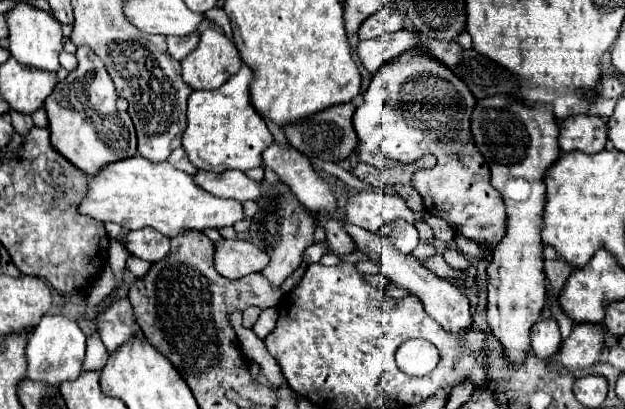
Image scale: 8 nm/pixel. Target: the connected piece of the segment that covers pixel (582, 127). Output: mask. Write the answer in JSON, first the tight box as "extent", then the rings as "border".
{"extent":[559,114,607,154],"border":[[[579,114],[575,118],[567,118],[567,122],[561,124],[559,148],[563,154],[575,150],[595,154],[605,148],[605,142],[607,142],[607,126],[599,116]]]}

